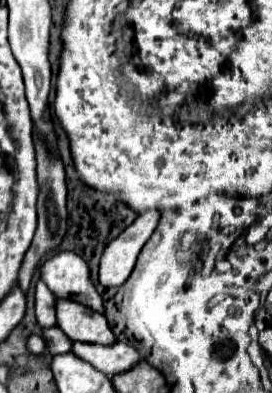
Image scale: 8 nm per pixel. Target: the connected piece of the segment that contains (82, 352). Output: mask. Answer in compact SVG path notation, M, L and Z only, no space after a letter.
M114 341L110 343L110 347L102 347L98 343L72 343L72 353L88 361L108 377L126 371L140 361L138 351L122 341Z

